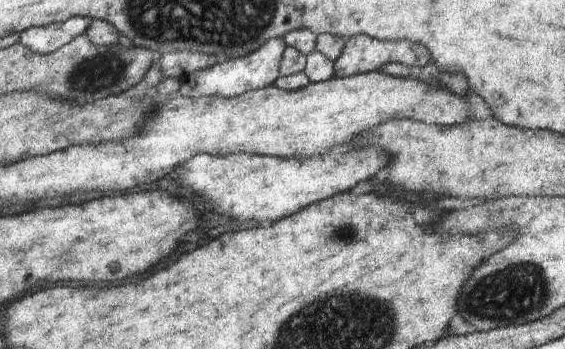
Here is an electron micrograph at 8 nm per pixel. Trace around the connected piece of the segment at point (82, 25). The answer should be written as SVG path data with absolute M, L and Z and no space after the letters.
M72 17L64 23L54 23L50 27L32 27L20 33L21 43L35 53L50 54L84 34L93 21L94 19L84 17Z

